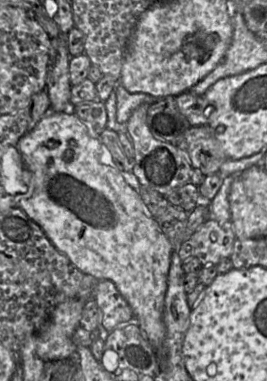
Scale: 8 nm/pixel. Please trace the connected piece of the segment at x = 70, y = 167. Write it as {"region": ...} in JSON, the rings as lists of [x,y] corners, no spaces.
{"region":[[[69,102],[65,112],[58,113],[50,111],[37,123],[32,131],[21,137],[18,141],[16,148],[22,157],[25,167],[31,173],[31,179],[26,195],[18,200],[16,207],[22,209],[28,217],[36,222],[57,250],[67,256],[80,271],[95,277],[97,280],[107,279],[115,284],[116,288],[130,305],[134,319],[140,326],[144,336],[153,349],[156,350],[162,346],[166,335],[166,328],[163,322],[163,309],[172,252],[174,250],[178,251],[180,245],[208,219],[208,205],[210,201],[201,200],[194,210],[188,213],[188,221],[182,235],[170,240],[163,234],[154,217],[150,214],[142,201],[140,195],[129,185],[118,170],[105,146],[101,143],[99,138],[93,137],[90,134],[88,127],[74,114],[74,109],[75,106]]]}

